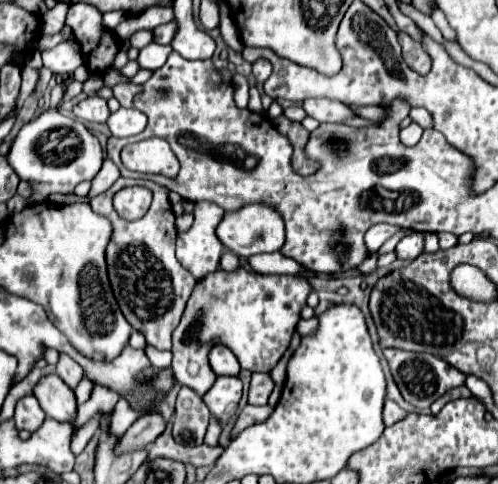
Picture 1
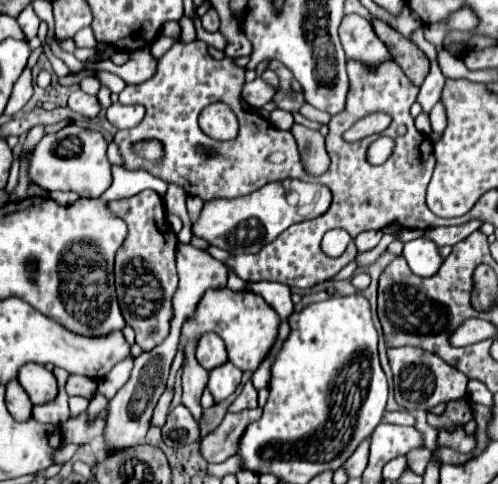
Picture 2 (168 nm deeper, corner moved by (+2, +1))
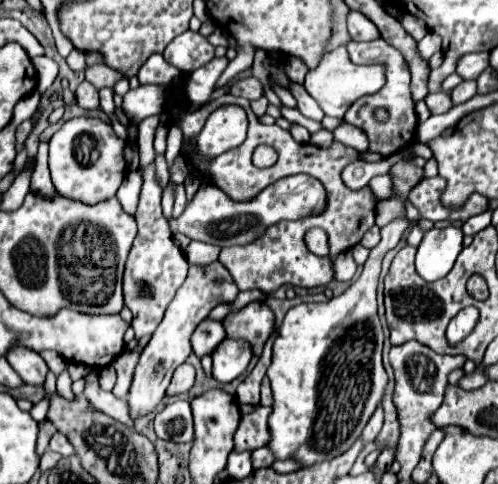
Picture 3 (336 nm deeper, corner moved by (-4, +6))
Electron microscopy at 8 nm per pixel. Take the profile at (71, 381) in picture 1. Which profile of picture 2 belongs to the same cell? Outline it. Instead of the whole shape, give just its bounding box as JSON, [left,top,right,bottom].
[65,375,97,399]

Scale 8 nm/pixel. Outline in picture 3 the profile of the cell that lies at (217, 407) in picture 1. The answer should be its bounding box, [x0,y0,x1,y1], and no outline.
[211,338,253,384]

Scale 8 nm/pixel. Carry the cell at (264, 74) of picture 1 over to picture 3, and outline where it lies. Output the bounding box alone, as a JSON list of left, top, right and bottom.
[287,82,325,120]

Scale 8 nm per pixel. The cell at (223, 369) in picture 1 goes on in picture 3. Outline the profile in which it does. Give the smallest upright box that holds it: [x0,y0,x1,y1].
[191,320,227,358]

